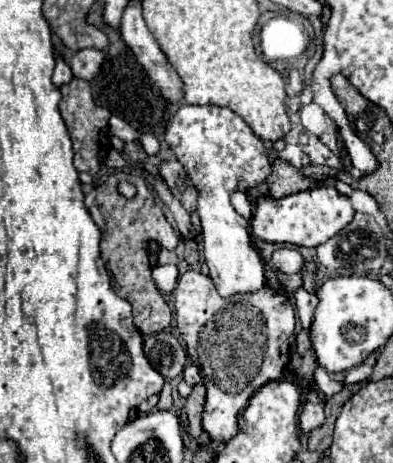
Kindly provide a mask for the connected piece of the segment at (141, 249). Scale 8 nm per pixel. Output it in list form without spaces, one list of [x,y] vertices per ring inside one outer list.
[[[124,172],[112,174],[104,184],[96,186],[90,190],[84,198],[84,204],[102,230],[102,240],[100,240],[100,252],[106,268],[110,270],[112,286],[118,296],[128,300],[132,304],[134,312],[134,324],[142,334],[158,334],[170,326],[172,320],[172,310],[168,308],[166,300],[158,292],[154,280],[152,280],[152,268],[148,262],[146,254],[146,242],[148,240],[160,240],[162,248],[176,248],[180,244],[180,236],[168,222],[162,206],[158,204],[158,218],[156,218],[156,198],[150,194],[144,178],[138,176],[138,198],[126,200],[124,196],[118,194],[116,186],[118,182],[126,180]]]

